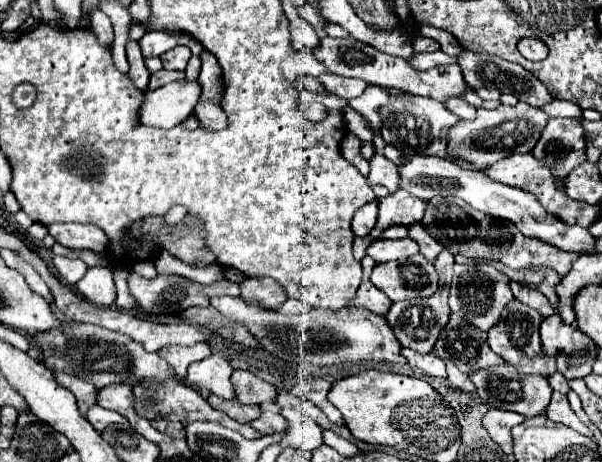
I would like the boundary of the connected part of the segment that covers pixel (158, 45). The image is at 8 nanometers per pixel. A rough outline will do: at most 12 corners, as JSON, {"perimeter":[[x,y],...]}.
{"perimeter":[[145,32],[144,58],[159,57],[175,46],[203,50],[187,34]]}

